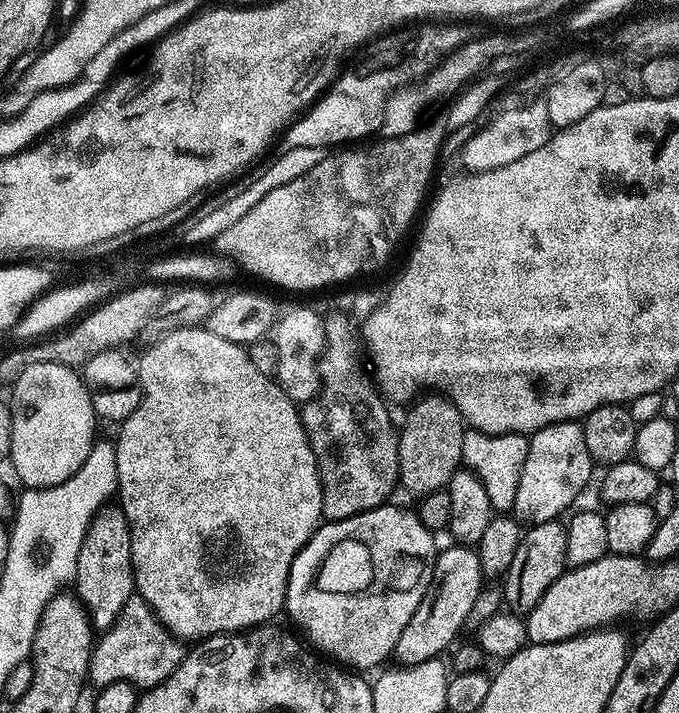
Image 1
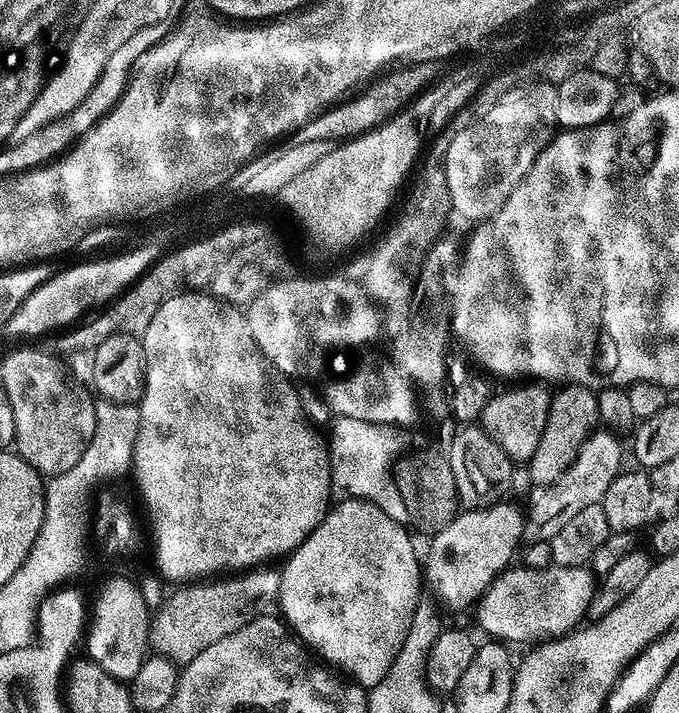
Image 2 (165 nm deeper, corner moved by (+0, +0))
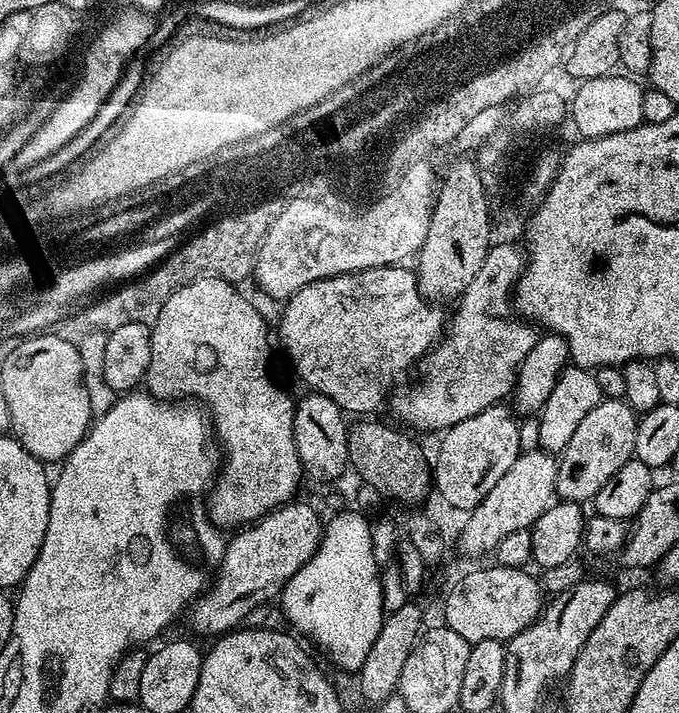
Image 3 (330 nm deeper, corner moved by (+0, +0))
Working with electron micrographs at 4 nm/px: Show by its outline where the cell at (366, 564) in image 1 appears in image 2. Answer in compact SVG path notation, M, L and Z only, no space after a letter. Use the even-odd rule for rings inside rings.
M349 498L340 501L283 561L279 615L305 645L311 648L312 644L311 651L325 665L341 668L336 670L370 690L386 678L398 650L402 650L402 642L406 642L406 630L410 630L414 610L422 599L422 560L419 555L416 557L416 548L405 525L388 518L370 501Z

